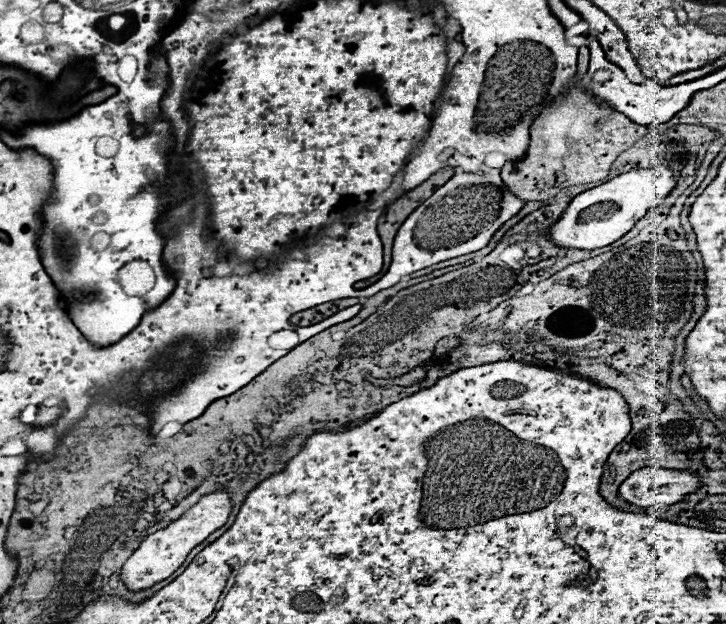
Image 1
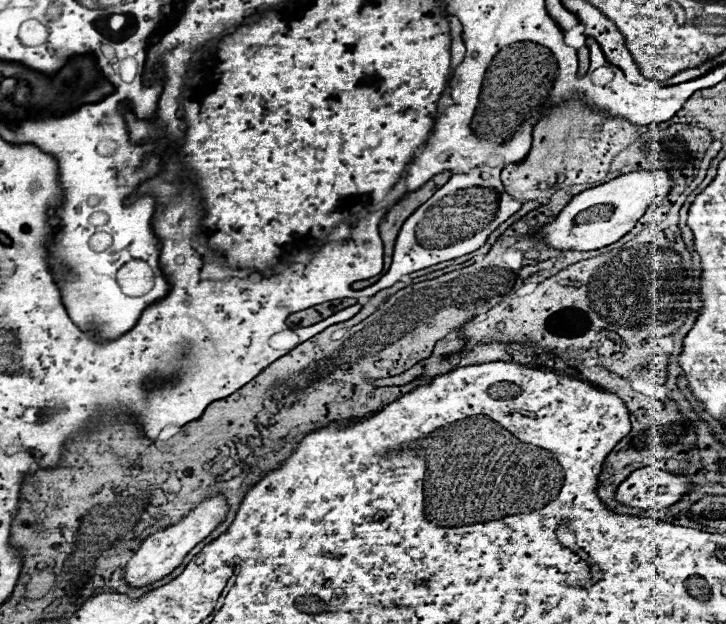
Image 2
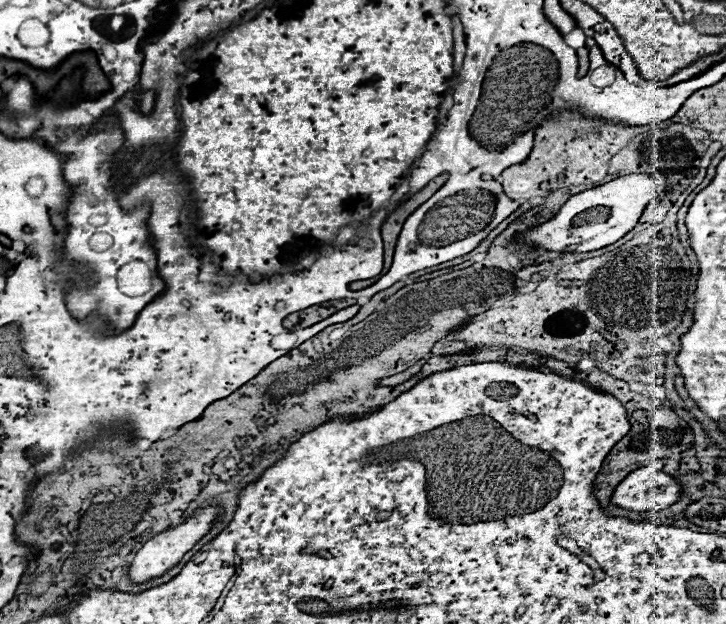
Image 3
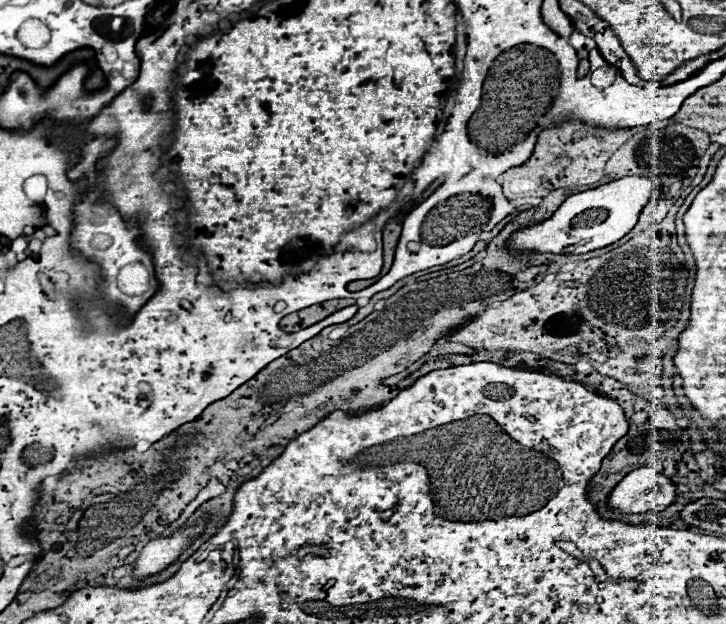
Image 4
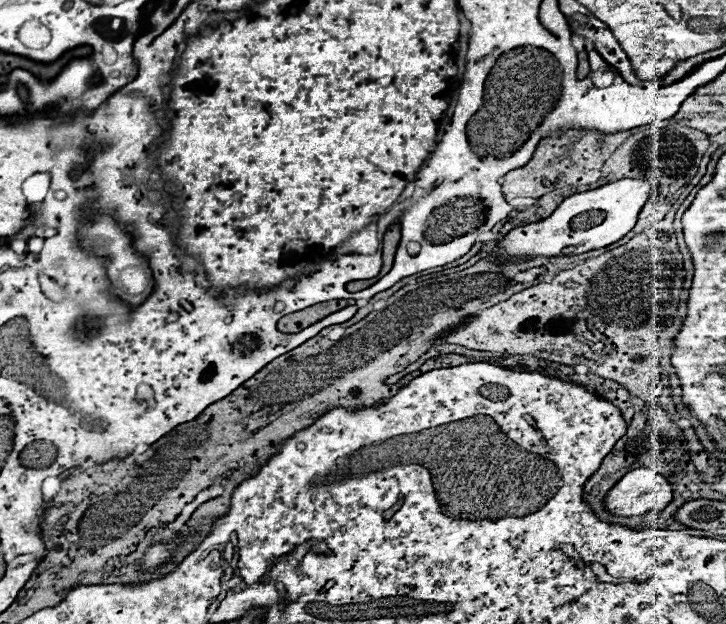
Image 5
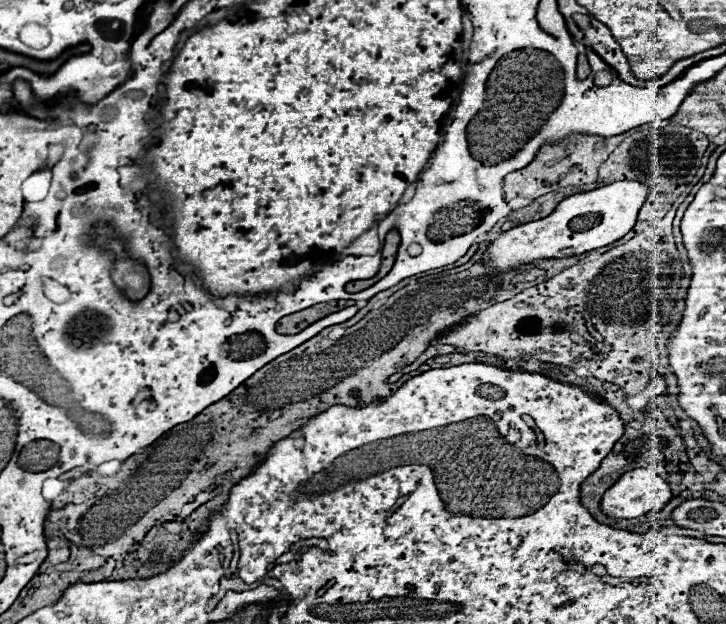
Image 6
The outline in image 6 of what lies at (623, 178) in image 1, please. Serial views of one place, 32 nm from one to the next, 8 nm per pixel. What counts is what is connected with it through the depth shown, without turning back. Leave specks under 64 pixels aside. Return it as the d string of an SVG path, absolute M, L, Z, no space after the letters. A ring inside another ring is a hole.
M618 180L606 186L600 186L596 190L590 192L580 192L574 196L568 196L566 200L562 200L556 210L536 222L528 222L522 226L516 226L508 232L498 234L496 240L492 240L490 248L484 254L484 264L496 268L498 272L522 266L522 264L530 264L538 258L564 258L564 256L578 256L582 252L590 252L602 246L608 246L616 240L620 240L624 234L628 234L634 224L636 224L636 216L638 210L642 208L642 204L648 198L648 186L638 182L638 180ZM582 216L600 216L600 222L596 226L582 226L582 228L574 228L574 220Z

